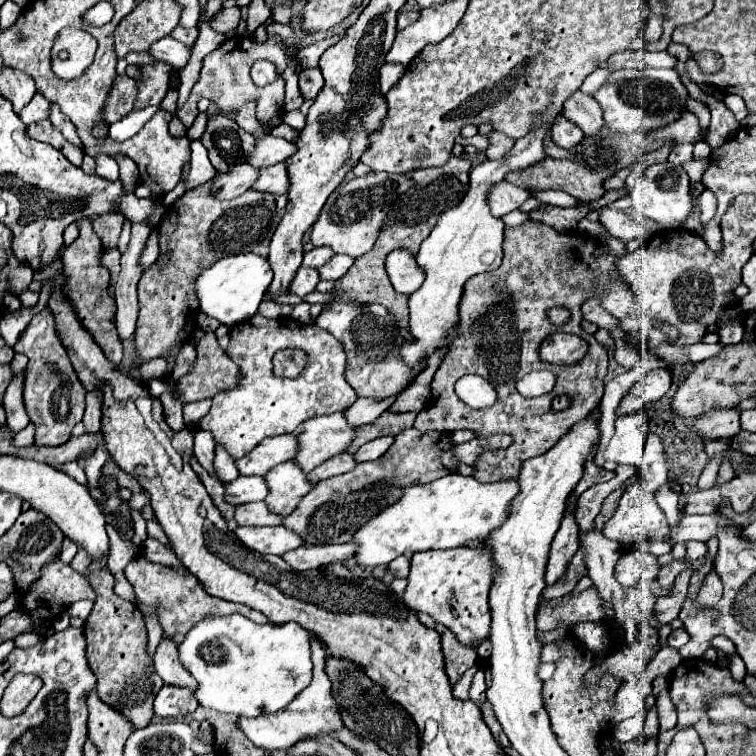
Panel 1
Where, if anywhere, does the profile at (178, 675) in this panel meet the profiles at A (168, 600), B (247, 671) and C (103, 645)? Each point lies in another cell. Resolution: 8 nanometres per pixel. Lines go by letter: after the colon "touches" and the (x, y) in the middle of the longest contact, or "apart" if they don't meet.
A: touches (171, 638)
B: touches (186, 669)
C: touches (156, 671)

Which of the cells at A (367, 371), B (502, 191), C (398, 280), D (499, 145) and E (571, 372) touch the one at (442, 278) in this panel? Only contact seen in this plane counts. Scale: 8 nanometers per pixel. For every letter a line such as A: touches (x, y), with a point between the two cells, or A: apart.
A: touches (400, 356)
B: touches (487, 201)
C: touches (423, 274)
D: touches (505, 153)
E: touches (480, 273)

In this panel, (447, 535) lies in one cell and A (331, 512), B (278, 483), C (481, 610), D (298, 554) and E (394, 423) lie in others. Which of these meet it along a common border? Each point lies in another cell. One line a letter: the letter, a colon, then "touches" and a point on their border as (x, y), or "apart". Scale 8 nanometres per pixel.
A: touches (399, 499)
B: apart
C: touches (443, 549)
D: touches (355, 551)
E: apart

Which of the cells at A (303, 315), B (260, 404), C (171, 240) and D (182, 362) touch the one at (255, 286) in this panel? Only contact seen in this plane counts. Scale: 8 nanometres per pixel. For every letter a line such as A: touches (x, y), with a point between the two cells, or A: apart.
A: apart
B: touches (244, 320)
C: touches (207, 267)
D: apart

